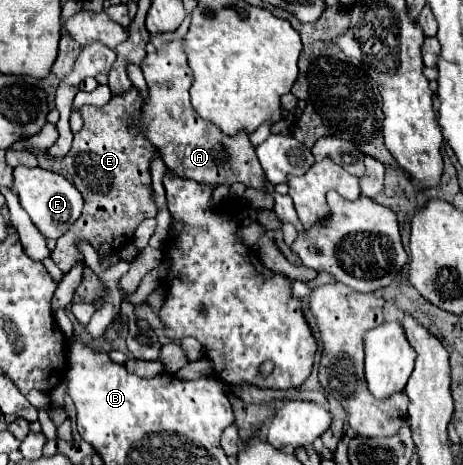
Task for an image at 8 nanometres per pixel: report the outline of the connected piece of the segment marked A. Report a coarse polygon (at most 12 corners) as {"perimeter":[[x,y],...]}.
{"perimeter":[[182,41],[146,55],[138,131],[166,167],[206,185],[268,191],[246,131],[190,105]]}

